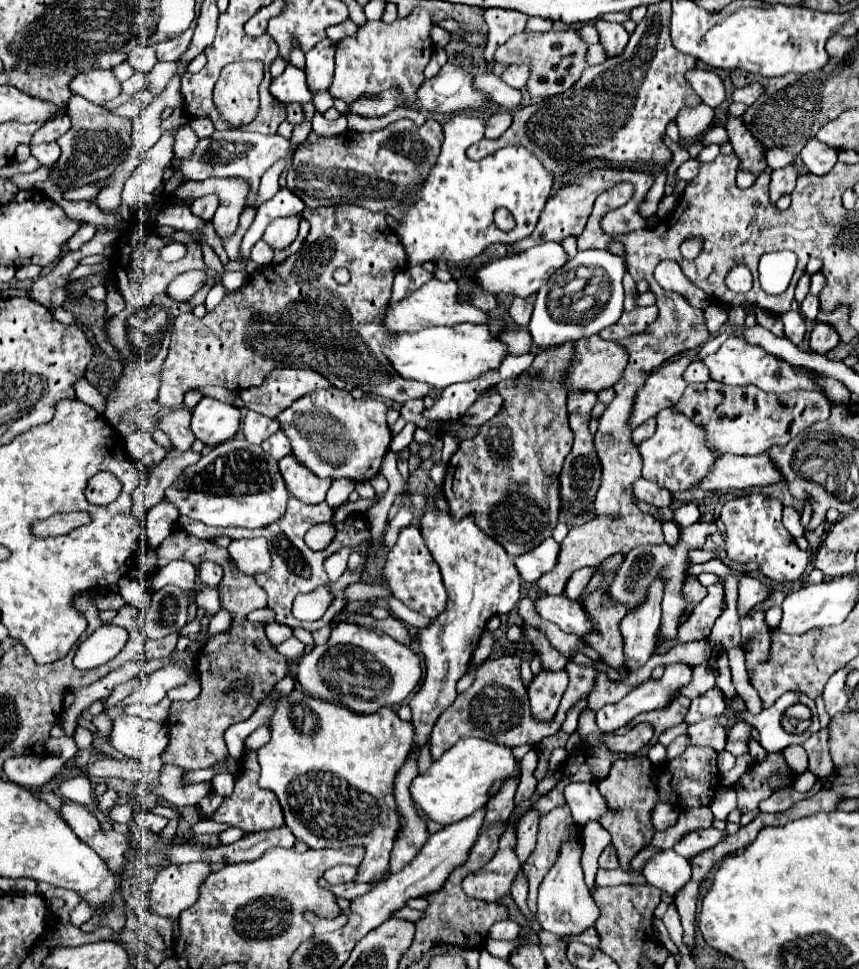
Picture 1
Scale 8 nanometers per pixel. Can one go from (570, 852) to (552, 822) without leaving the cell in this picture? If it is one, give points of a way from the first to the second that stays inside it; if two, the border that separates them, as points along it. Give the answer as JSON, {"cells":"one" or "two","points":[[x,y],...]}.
{"cells":"two","points":[[542,880],[550,872],[550,868],[554,866],[561,843],[572,840],[574,834],[579,833]]}

